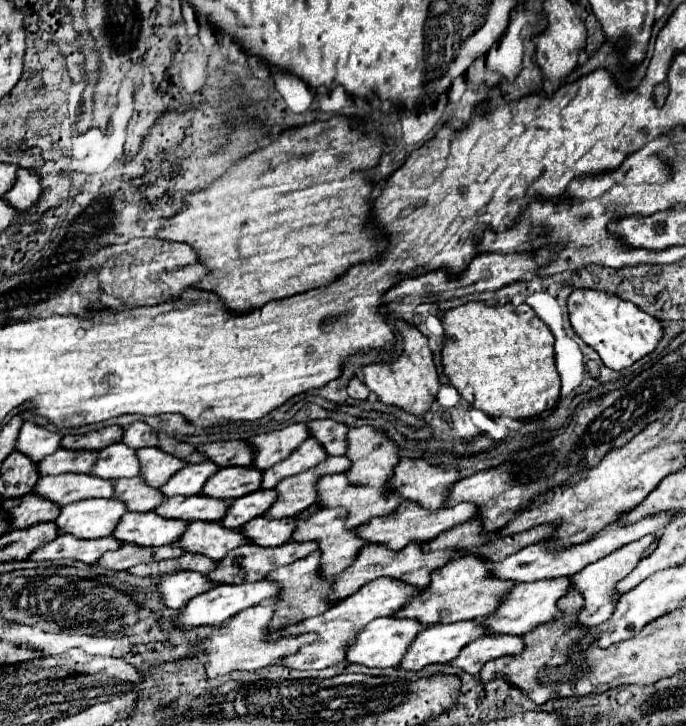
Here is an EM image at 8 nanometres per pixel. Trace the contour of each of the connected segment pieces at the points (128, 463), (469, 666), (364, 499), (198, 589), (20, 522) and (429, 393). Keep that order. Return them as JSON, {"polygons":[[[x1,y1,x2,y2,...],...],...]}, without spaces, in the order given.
{"polygons":[[[116,442,98,452,98,462,92,468,94,476,100,478,132,478,140,476,140,462,136,458,136,450,124,446,124,442]],[[496,634,496,636,482,636,464,646,458,658,452,660,452,666,466,670,468,674,476,676,480,668,494,658,500,656,518,656,524,650,524,638,514,634]],[[330,474,318,480,318,502,324,508,342,506,348,510,346,526,362,526,368,518,388,516,404,498,400,494,392,494,392,490,384,488,382,492,374,492,370,486,356,486,348,482,348,474]],[[180,570,160,578,160,592,164,596,164,602,174,610,182,610,190,602,190,598,194,598,196,594,204,594,210,588,216,588,216,582,208,582,204,574,196,572]],[[26,494,24,498,10,498,2,502,4,510,12,520,12,528,28,528,36,522,52,522,56,514,60,514,60,506,56,506,48,498,40,498,40,494]],[[394,320,396,330,400,332,404,352,392,360,392,362,376,362,376,364,366,364,362,366,362,378,364,384,384,402,384,404,394,404,398,408,404,408,416,416,422,416,424,412,430,410,432,400,436,398,436,392,440,388,438,372,432,362,432,352,428,348,426,336,412,324,404,320]]]}

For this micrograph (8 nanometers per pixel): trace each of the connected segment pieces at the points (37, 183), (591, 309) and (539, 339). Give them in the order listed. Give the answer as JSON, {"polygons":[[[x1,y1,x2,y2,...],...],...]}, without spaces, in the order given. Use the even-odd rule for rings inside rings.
{"polygons":[[[18,168,16,184,4,198,8,198,8,202,12,202,12,206,16,206,16,210,22,212,32,208,38,202,40,194,42,194,42,178,38,176,38,172,28,168]],[[576,288,568,296,568,314,574,332,598,352,602,362,612,370,632,366,642,356,650,354,662,338,662,324,650,314,642,312,636,304,622,300,604,290]],[[466,302,444,312,440,320,446,334,442,348,444,374,468,404,480,408,488,416,508,416,514,420,554,408,560,396,560,376,554,364,554,336,528,304,514,306,508,302,504,306,488,306,484,302]]]}

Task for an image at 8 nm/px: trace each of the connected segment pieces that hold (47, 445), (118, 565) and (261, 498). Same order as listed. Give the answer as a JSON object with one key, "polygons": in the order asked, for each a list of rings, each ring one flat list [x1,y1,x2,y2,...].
{"polygons":[[[24,422,16,442,16,450,30,456,34,462,40,462,44,456,52,454,60,446,60,442,62,432,50,432,40,424]],[[122,546,116,552,106,552,96,566,106,566,112,570,128,570,140,562,152,562,152,560,166,560,166,558,178,558,184,554,180,546]],[[256,490,256,494,246,494,244,498,236,498,230,502,228,514,222,518,222,524,226,528,242,528,246,522,250,522,256,516,262,516,278,498,278,492,272,490]]]}

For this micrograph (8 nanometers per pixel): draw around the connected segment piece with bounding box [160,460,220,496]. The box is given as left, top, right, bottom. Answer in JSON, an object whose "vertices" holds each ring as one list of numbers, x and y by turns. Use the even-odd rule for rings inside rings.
{"vertices":[[200,462,200,464,188,464,182,470,178,470,160,490,166,496,192,496,192,494,200,494,200,486,204,486,204,482,216,474,216,470,220,470,214,462]]}

